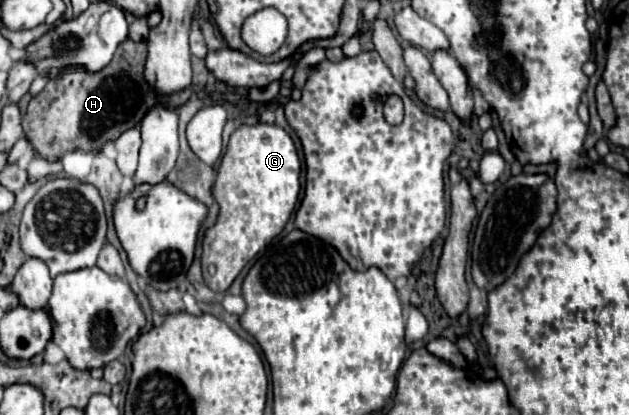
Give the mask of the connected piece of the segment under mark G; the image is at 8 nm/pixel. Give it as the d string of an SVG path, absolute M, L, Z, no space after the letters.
M269 123L241 125L231 133L227 153L221 159L217 181L213 185L213 197L219 203L219 219L211 229L205 231L203 239L203 279L213 291L225 293L233 283L233 279L241 273L241 269L283 231L299 199L301 191L299 175L301 175L301 161L295 143L289 137L289 133L279 125L269 125Z

